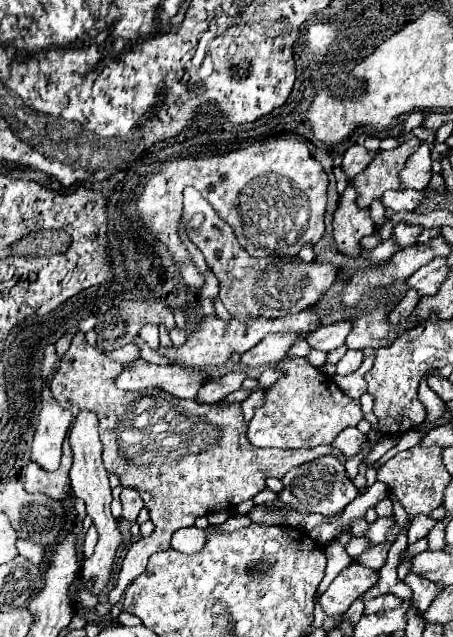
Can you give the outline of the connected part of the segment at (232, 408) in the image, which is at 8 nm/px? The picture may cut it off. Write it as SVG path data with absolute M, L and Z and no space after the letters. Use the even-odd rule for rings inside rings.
M76 333L68 353L60 361L60 371L56 373L52 381L52 395L60 403L60 407L70 409L72 413L78 413L82 409L92 411L98 415L100 421L100 441L104 445L104 467L108 473L118 475L122 487L134 487L142 493L144 505L150 513L152 523L156 525L156 531L150 537L138 539L134 545L130 545L128 555L122 561L122 569L118 573L118 583L112 591L108 591L108 601L116 605L126 587L146 569L146 561L150 559L152 553L156 551L166 551L170 549L170 539L174 531L192 527L198 517L216 513L216 511L228 511L236 507L242 501L252 499L258 495L262 489L266 489L266 479L276 477L282 479L292 467L298 467L300 463L314 461L322 455L334 455L336 459L342 459L342 463L348 461L346 455L340 455L336 447L332 445L320 445L314 449L278 449L278 448L258 448L252 447L252 443L246 437L248 423L244 421L244 413L240 403L216 403L216 405L206 405L206 403L196 403L196 401L184 401L176 399L172 395L166 395L158 387L148 387L144 391L122 391L116 387L116 375L122 371L122 363L112 361L106 357L102 351L96 347L88 345L84 339L84 333ZM216 427L220 429L220 439L216 445L208 451L208 443L216 439Z

